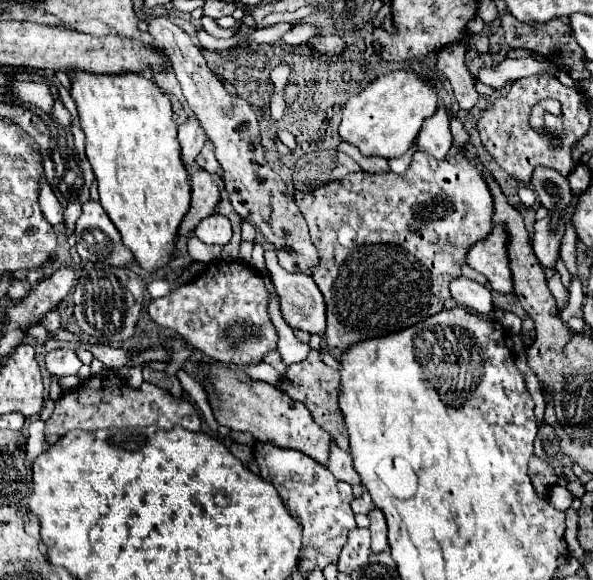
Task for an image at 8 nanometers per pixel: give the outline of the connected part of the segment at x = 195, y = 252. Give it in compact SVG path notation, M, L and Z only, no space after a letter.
M192 236L192 238L188 240L188 254L190 254L192 260L198 260L198 262L206 262L206 264L210 264L210 262L220 260L220 252L222 252L220 246L204 244L204 242L200 242L196 236Z

